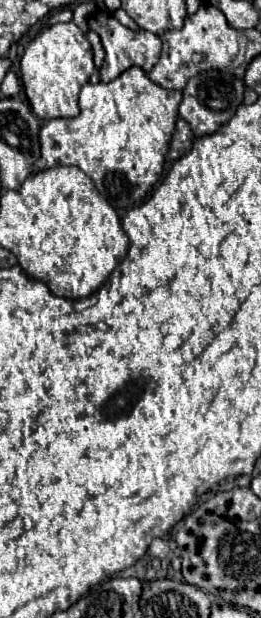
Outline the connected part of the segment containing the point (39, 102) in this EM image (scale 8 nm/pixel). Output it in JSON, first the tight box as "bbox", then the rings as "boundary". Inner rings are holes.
{"bbox":[20,22,92,120],"boundary":[[[74,22],[54,24],[42,30],[28,44],[20,60],[24,92],[28,96],[32,112],[42,120],[78,116],[78,94],[80,88],[90,80],[92,72],[92,46],[86,38],[86,32],[82,32]]]}

